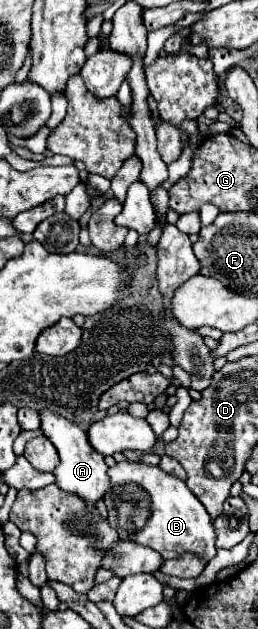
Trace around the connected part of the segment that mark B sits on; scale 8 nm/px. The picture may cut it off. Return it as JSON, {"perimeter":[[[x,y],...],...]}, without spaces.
{"perimeter":[[[119,462],[109,468],[109,478],[111,488],[105,494],[109,524],[123,540],[137,540],[137,544],[157,550],[163,558],[179,558],[183,552],[191,552],[209,562],[215,556],[213,520],[183,480],[163,472],[159,466],[139,462]]]}

